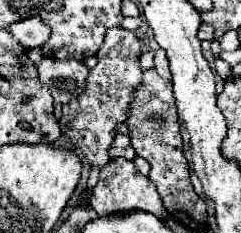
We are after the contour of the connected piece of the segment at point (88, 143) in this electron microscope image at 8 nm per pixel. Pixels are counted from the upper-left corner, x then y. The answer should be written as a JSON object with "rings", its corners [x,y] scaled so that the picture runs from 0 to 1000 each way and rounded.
{"rings":[[[473,116],[465,133],[448,133],[423,202],[398,227],[407,270],[365,313],[349,399],[332,399],[315,425],[257,459],[257,579],[307,614],[307,631],[349,665],[349,682],[365,682],[382,717],[423,725],[465,682],[448,648],[473,614],[481,545],[531,511],[539,451],[556,442],[556,391],[589,356],[581,236],[589,176],[573,167],[573,150],[556,133]]]}

